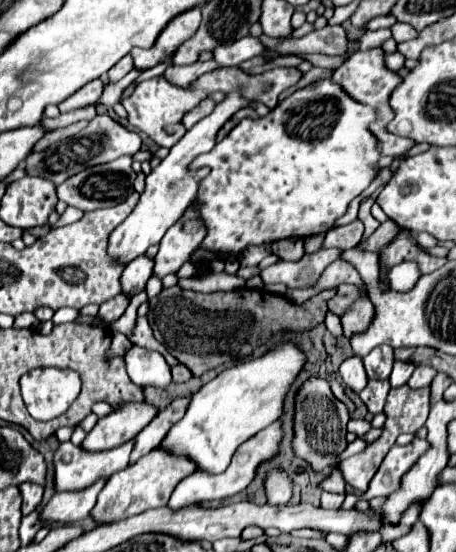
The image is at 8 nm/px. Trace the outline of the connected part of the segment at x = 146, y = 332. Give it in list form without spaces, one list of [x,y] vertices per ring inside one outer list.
[[[139,312],[139,318],[137,318],[137,328],[135,328],[135,332],[129,336],[129,340],[131,340],[133,344],[137,344],[137,346],[147,348],[147,350],[157,350],[157,352],[161,352],[171,366],[177,366],[177,364],[179,364],[177,358],[173,358],[173,356],[167,352],[167,348],[165,348],[161,342],[155,340],[153,330],[151,330],[151,326],[149,326],[149,320],[147,320],[145,316],[141,316],[141,312]]]

